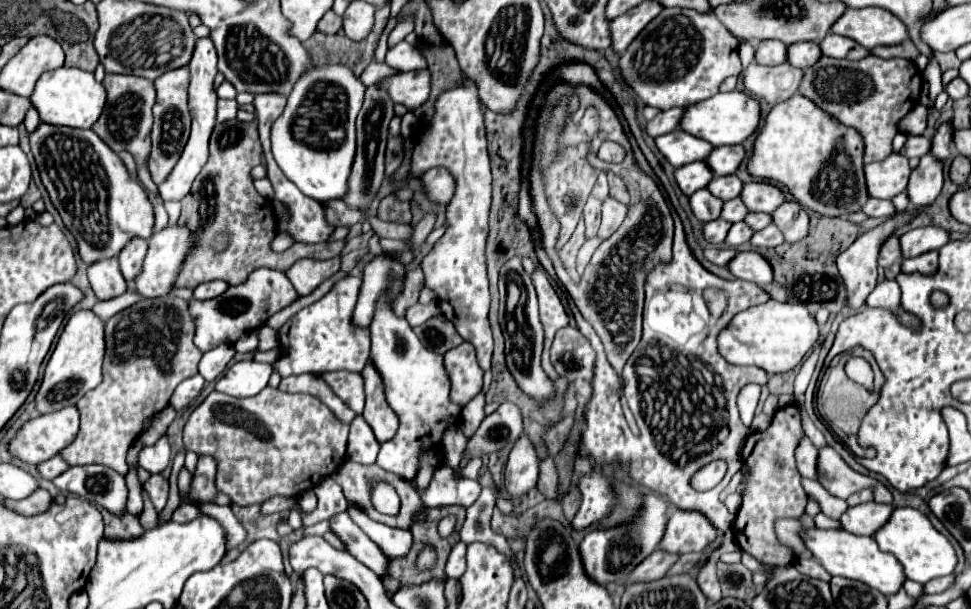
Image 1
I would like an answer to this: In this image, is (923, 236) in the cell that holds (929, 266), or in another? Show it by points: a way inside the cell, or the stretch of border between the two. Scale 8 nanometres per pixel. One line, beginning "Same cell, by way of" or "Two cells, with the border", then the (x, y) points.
Two cells, with the border (903, 258), (918, 257), (918, 255), (923, 255), (924, 253), (929, 253), (932, 251), (939, 252)

